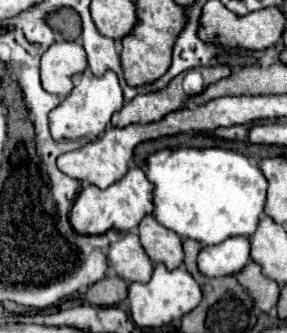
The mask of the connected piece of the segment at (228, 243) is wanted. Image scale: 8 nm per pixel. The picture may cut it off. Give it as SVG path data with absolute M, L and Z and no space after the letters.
M231 236L221 244L205 246L197 258L199 272L209 278L237 274L239 270L245 268L247 262L249 262L249 238L245 236Z

